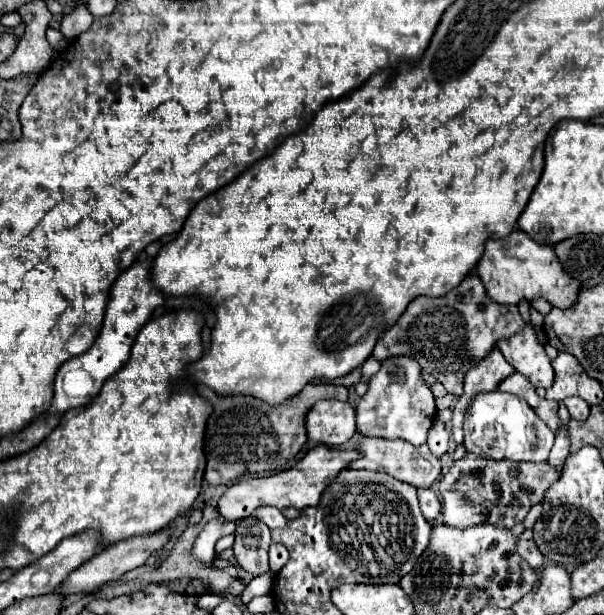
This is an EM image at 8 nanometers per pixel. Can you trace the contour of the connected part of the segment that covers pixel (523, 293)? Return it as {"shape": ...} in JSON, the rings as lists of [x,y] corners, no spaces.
{"shape":[[[519,229],[503,239],[489,239],[485,243],[483,257],[477,265],[477,275],[483,281],[489,299],[501,305],[517,305],[521,299],[533,301],[537,297],[543,297],[553,307],[569,307],[573,305],[573,301],[577,301],[581,287],[577,279],[569,279],[569,275],[563,271],[553,253],[553,247],[535,243]]]}

